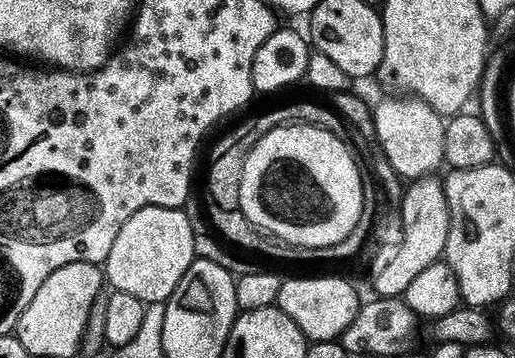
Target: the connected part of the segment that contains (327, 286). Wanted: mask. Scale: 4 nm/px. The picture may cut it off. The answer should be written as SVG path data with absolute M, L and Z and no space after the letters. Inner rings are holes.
M292 276L281 279L275 307L281 308L309 341L336 340L354 322L362 296L340 276Z

